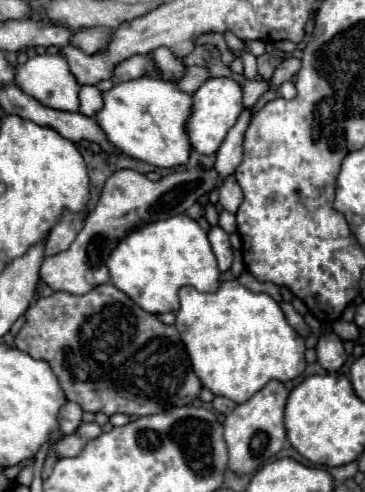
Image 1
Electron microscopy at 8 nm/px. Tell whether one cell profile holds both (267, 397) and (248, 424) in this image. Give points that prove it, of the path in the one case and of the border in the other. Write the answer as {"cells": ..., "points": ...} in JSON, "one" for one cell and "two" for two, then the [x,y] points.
{"cells":"one","points":[[258,411]]}

